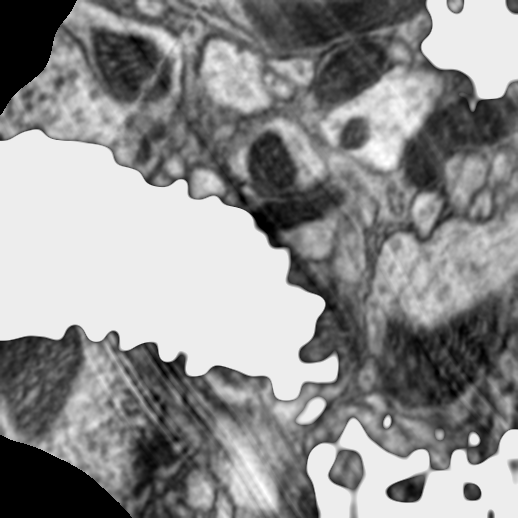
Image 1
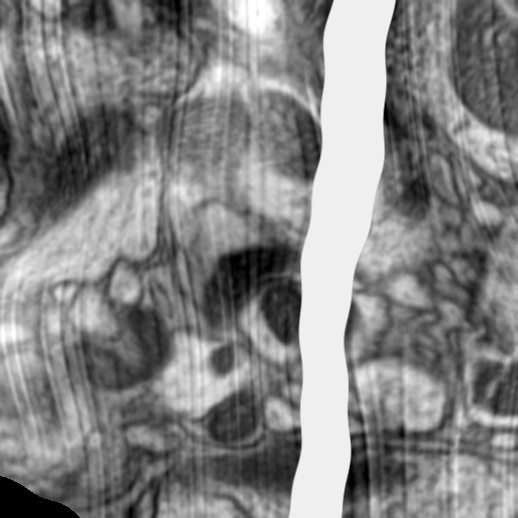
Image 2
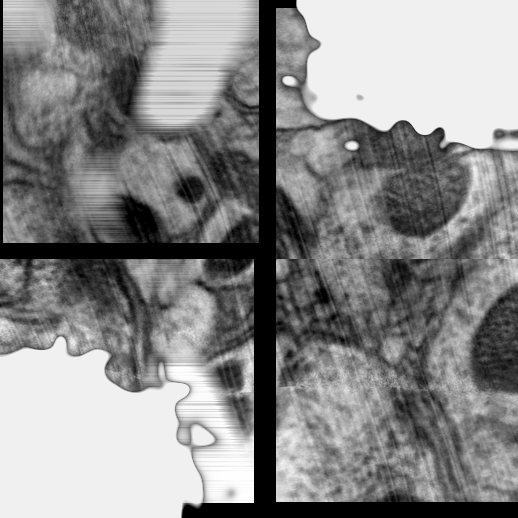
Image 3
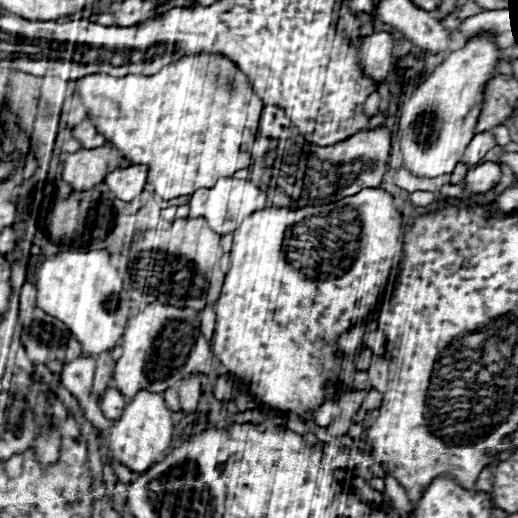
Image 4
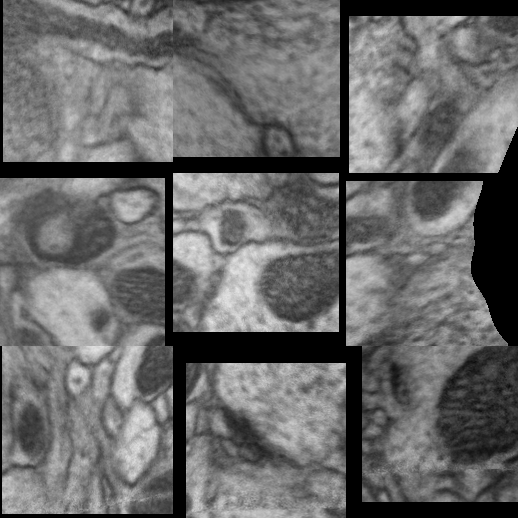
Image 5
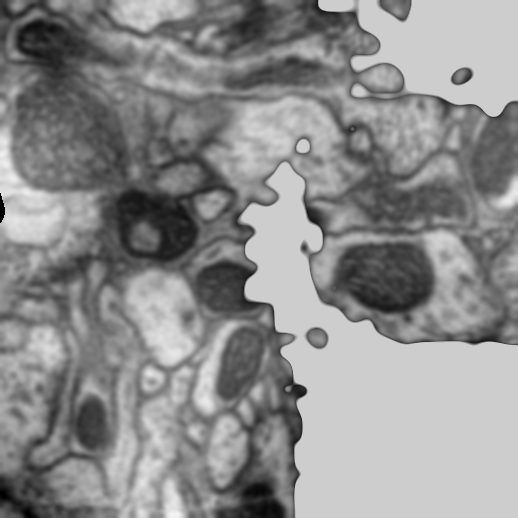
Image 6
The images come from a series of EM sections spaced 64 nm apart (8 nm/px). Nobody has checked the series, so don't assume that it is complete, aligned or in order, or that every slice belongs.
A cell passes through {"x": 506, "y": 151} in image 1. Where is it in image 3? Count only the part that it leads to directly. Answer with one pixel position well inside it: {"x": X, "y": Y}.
{"x": 150, "y": 33}

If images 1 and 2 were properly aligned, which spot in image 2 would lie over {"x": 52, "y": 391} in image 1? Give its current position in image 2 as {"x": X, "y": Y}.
{"x": 470, "y": 46}

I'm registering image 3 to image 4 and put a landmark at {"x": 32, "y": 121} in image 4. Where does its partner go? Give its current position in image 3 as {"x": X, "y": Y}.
{"x": 133, "y": 1}

